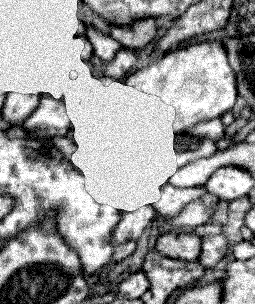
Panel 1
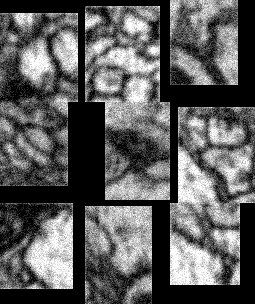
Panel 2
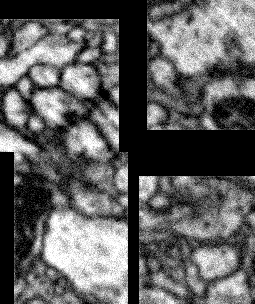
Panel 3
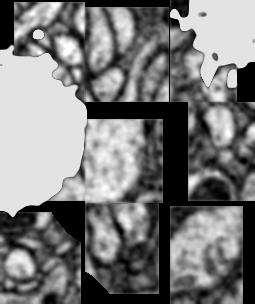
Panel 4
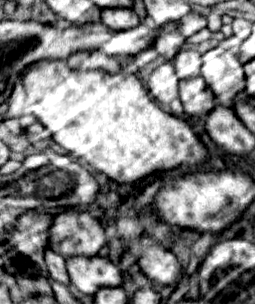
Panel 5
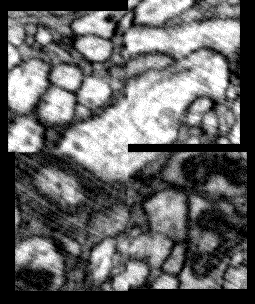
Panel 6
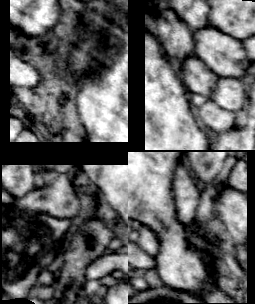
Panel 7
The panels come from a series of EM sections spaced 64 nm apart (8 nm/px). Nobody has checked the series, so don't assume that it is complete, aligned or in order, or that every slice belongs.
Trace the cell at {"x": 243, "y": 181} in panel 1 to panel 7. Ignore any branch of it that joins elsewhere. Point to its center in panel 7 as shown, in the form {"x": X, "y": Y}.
{"x": 119, "y": 298}

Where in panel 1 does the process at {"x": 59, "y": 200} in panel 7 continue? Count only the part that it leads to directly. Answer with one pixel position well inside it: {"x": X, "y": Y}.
{"x": 183, "y": 247}

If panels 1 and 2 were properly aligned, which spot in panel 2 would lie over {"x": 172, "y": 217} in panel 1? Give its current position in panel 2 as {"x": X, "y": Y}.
{"x": 234, "y": 112}

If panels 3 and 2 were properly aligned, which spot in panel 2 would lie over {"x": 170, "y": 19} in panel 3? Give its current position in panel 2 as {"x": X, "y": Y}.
{"x": 152, "y": 187}

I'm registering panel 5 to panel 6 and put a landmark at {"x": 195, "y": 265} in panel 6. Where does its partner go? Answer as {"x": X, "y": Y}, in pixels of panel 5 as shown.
{"x": 42, "y": 274}

